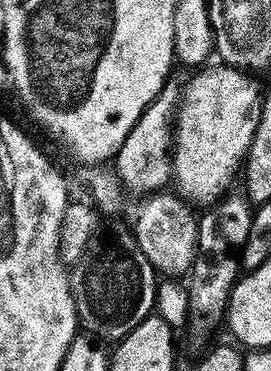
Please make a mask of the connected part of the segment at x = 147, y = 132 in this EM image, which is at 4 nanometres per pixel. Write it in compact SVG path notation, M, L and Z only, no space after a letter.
M175 81L168 82L167 87L149 105L149 109L137 121L133 133L125 141L117 156L117 174L119 181L128 192L130 190L140 197L150 197L162 192L173 179L173 120L179 114L179 105L184 88Z

